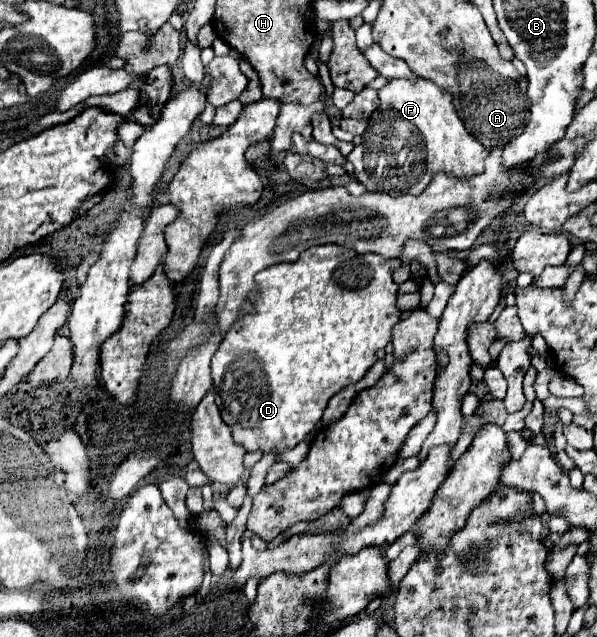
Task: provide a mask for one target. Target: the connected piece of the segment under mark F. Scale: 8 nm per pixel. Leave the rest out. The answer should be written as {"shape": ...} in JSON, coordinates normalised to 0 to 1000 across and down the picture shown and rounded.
{"shape":[[[653,124],[643,140],[633,143],[637,171],[620,184],[616,203],[606,212],[606,228],[593,231],[583,243],[583,253],[593,259],[596,281],[623,303],[650,303],[657,309],[670,306],[704,306],[714,290],[724,284],[730,272],[754,272],[767,281],[784,281],[804,275],[811,268],[811,250],[821,243],[824,231],[811,231],[797,221],[781,199],[774,196],[764,171],[757,165],[757,152],[734,140],[717,124]]]}

